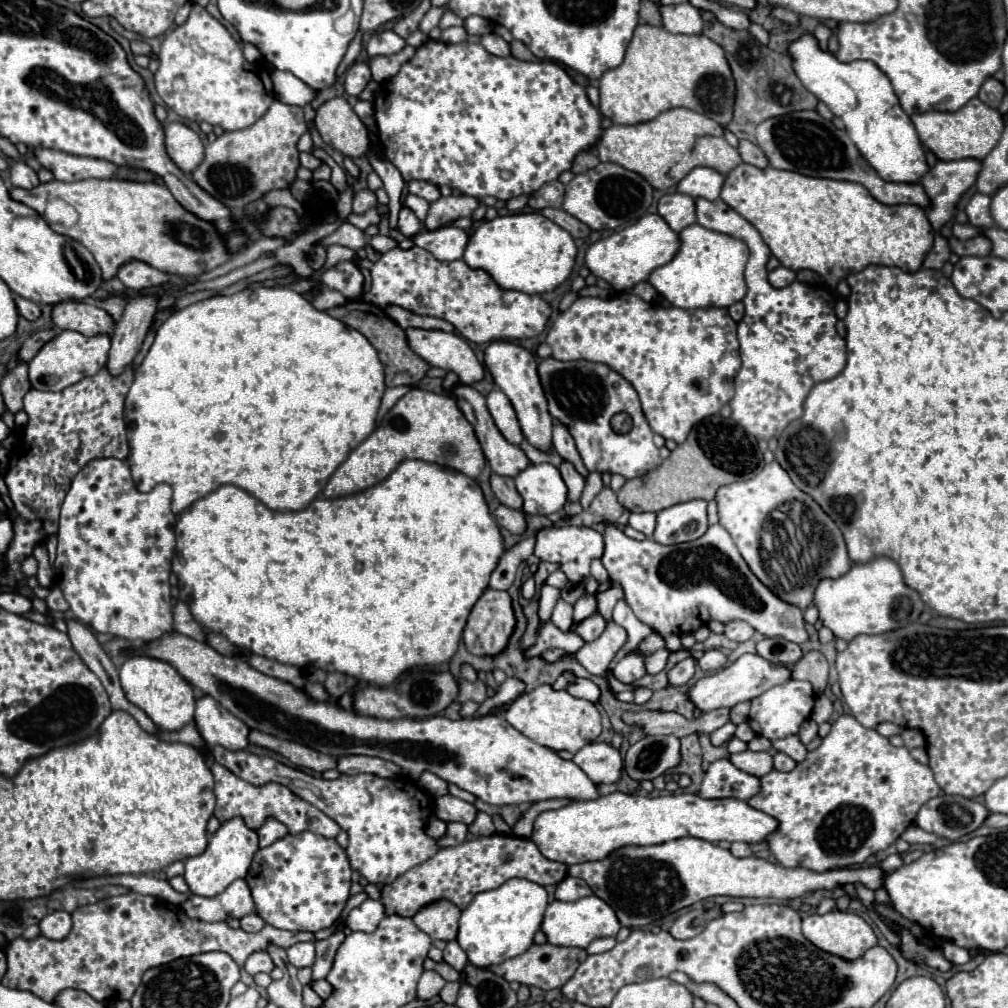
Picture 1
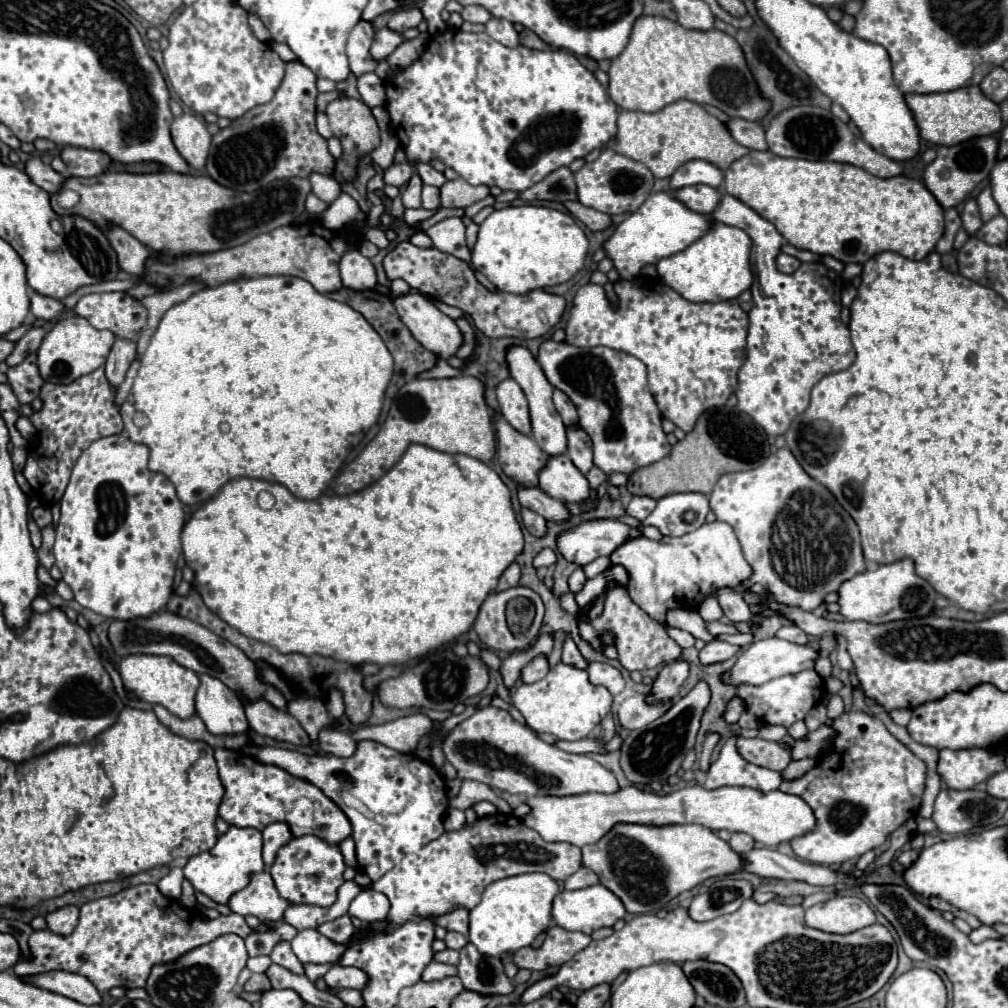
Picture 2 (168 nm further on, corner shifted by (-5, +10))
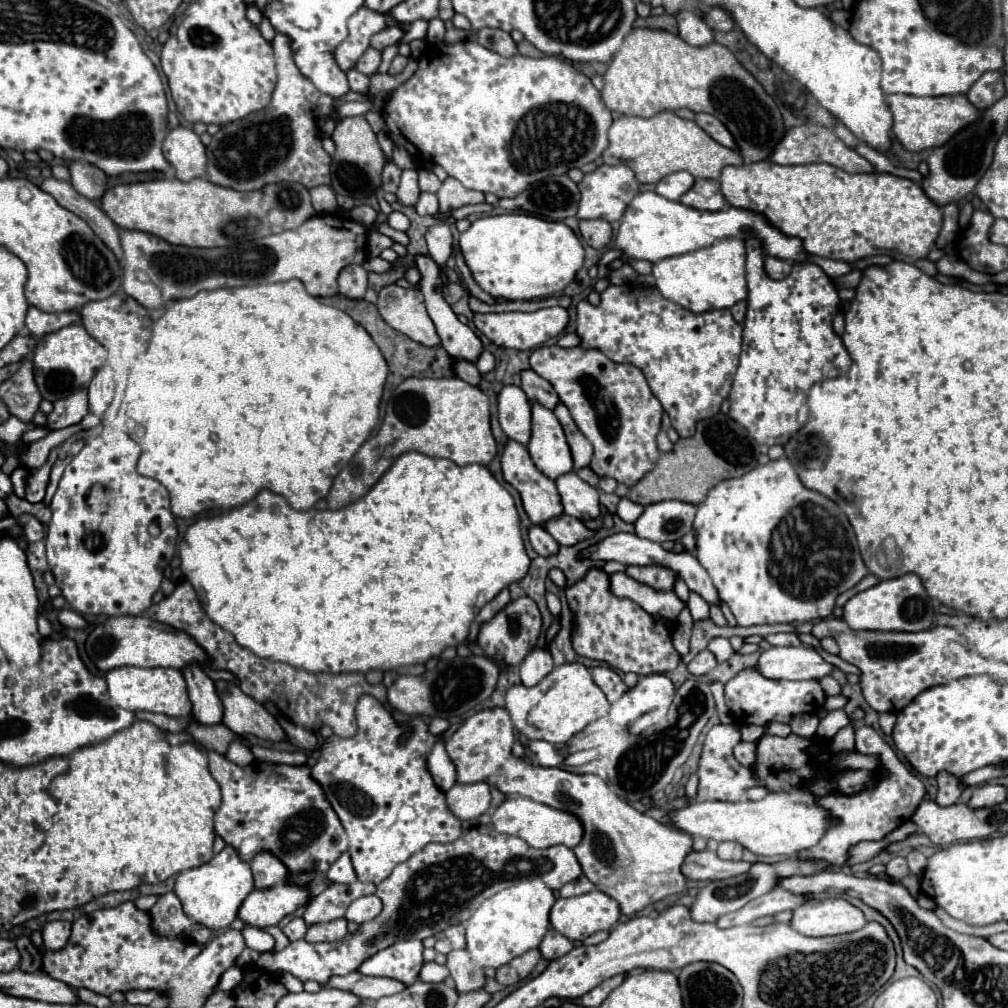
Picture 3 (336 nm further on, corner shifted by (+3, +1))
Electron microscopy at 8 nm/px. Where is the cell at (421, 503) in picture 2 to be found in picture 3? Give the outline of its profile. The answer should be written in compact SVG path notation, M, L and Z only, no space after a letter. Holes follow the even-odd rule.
M419 452L401 454L393 466L383 474L383 478L357 502L341 508L341 510L293 510L287 500L269 490L261 490L251 502L231 508L215 518L203 518L193 522L181 544L179 544L181 572L191 582L193 590L197 590L197 598L203 610L209 614L217 626L231 632L235 640L253 650L257 656L285 662L293 668L307 672L369 672L369 670L395 670L401 666L423 664L433 656L439 656L449 646L459 646L467 640L469 628L479 614L479 610L491 602L505 586L521 580L529 570L529 556L525 552L521 530L519 530L519 514L511 494L491 476L491 472L481 464L457 466L445 458L429 458Z

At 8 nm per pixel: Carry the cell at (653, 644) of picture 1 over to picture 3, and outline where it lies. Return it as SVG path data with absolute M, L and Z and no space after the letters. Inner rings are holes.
M591 570L575 586L567 588L569 608L575 612L573 648L579 656L601 660L615 670L635 672L637 676L663 674L677 668L681 656L671 644L671 632L665 620L647 614L639 604L627 598L617 598L609 592L609 576L601 570Z

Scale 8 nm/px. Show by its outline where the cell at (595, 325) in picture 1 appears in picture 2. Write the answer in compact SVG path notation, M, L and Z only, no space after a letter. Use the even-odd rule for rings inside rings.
M617 281L615 293L619 295L619 309L613 309L605 297L601 285L585 285L573 299L573 309L567 321L567 343L575 347L611 347L641 359L649 371L649 389L661 409L677 427L689 433L695 427L697 417L711 407L727 403L729 395L737 389L737 373L745 361L745 337L749 329L749 315L739 307L737 299L719 303L691 303L677 291L661 281L643 281L643 287L635 281Z

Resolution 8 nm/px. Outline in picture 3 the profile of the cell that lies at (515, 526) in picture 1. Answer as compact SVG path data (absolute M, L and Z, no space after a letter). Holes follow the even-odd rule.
M531 526L529 528L529 542L531 542L533 550L541 556L551 556L559 548L555 538L551 534L547 534L547 530L543 526Z

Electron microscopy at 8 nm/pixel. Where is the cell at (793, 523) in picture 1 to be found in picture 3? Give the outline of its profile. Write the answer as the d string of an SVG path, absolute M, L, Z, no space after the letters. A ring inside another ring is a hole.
M787 458L757 466L741 478L719 482L697 506L693 528L697 532L695 556L709 572L719 598L731 608L739 626L827 618L835 598L869 574L843 510L823 494L805 488Z

